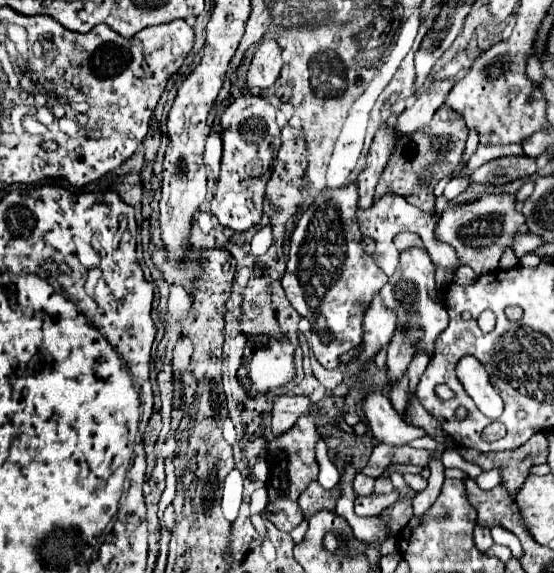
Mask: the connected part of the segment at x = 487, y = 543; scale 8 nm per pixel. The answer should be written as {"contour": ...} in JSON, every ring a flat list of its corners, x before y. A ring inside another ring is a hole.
{"contour":[[475,524,475,528,473,528,473,542,475,542,477,550,481,550,481,552,489,550,495,544,493,538,491,538,491,534,489,534,489,530,481,528,479,524]]}

